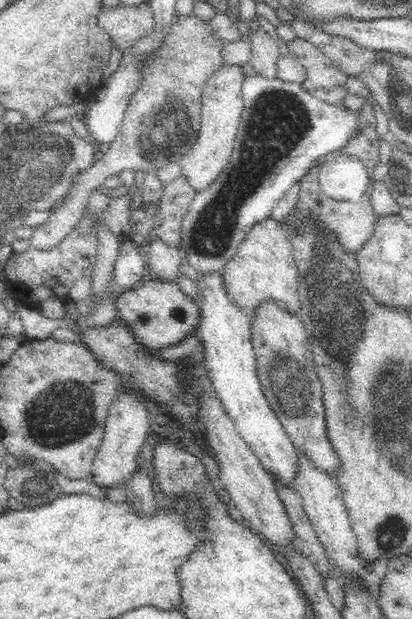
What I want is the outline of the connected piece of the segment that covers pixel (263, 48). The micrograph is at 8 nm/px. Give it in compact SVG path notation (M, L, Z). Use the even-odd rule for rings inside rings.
M258 30L250 38L249 64L256 75L263 78L278 78L278 61L282 55L278 51L278 45L266 31Z

